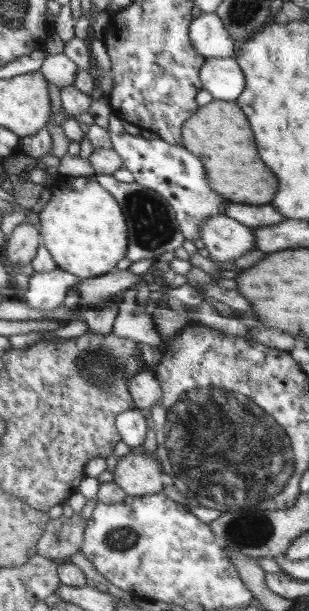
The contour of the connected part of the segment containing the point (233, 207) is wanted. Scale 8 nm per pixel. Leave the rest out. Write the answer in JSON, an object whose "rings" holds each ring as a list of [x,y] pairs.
{"rings":[[[231,202],[225,206],[225,214],[248,227],[271,226],[279,224],[285,219],[281,211],[277,211],[271,203],[264,205],[246,205],[238,202]]]}

